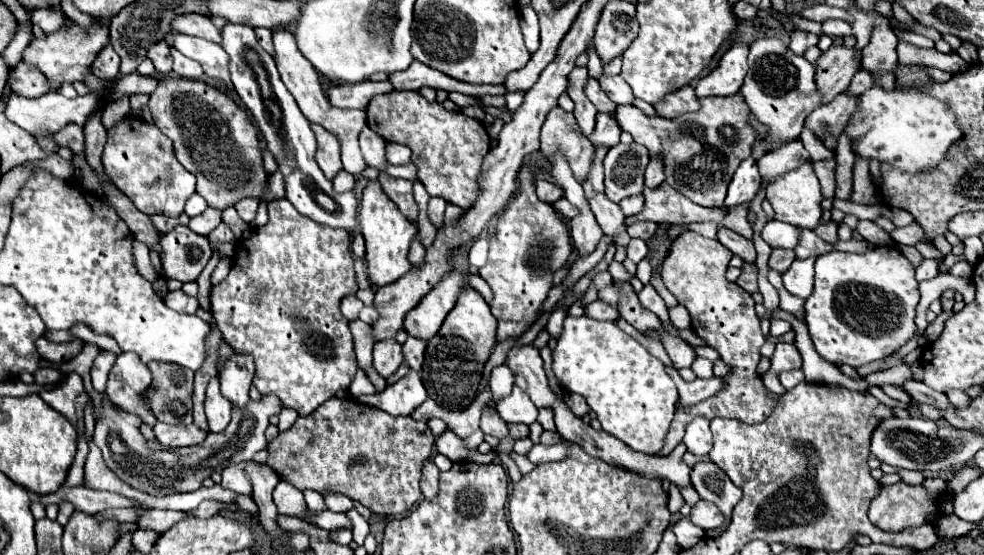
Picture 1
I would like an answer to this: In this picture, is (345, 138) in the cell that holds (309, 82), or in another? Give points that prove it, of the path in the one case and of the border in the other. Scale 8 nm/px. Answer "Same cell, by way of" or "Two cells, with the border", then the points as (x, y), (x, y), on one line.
Same cell, by way of (324, 109)

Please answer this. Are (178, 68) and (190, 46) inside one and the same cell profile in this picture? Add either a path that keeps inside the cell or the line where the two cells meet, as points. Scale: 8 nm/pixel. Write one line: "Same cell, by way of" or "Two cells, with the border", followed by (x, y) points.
Two cells, with the border (173, 48), (183, 53), (185, 57), (200, 63), (205, 70), (207, 79)

